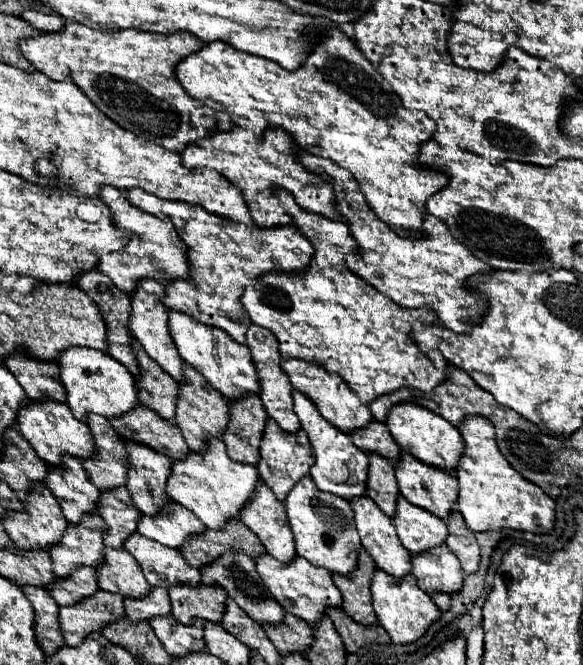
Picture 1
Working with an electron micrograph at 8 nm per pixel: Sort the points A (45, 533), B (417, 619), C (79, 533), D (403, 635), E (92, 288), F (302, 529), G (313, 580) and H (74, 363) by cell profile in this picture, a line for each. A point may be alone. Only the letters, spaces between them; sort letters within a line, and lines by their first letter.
A
B D
C
E
F
G
H

